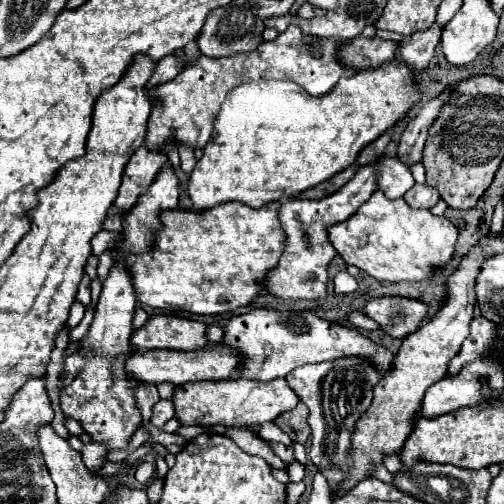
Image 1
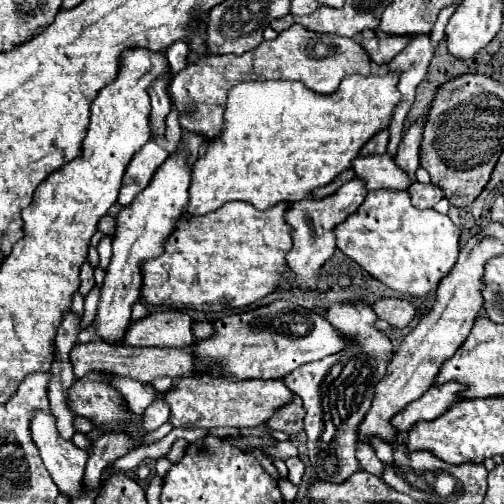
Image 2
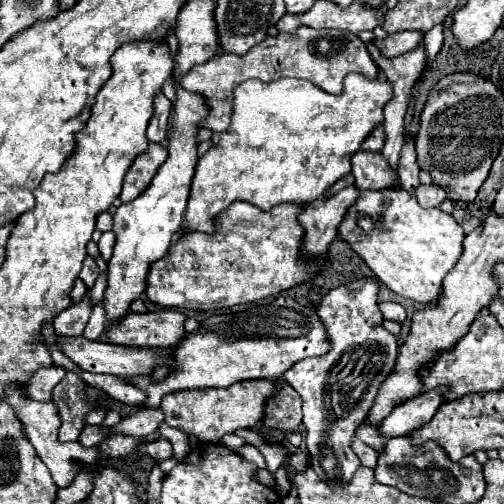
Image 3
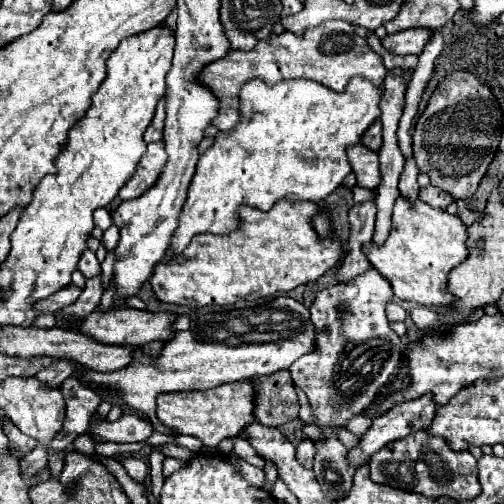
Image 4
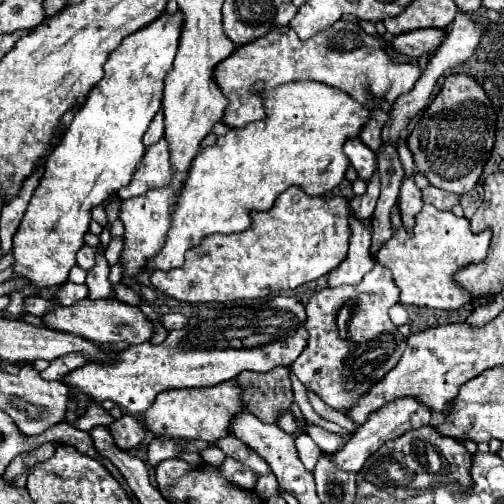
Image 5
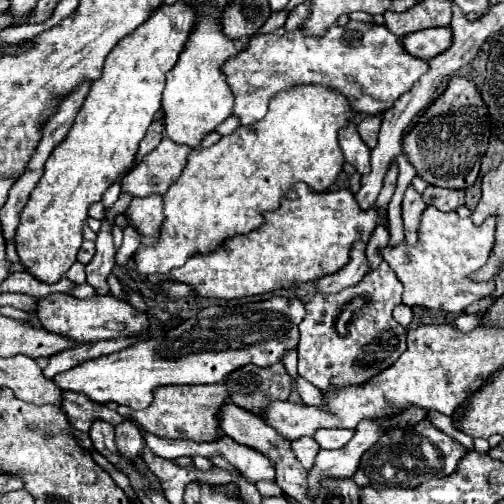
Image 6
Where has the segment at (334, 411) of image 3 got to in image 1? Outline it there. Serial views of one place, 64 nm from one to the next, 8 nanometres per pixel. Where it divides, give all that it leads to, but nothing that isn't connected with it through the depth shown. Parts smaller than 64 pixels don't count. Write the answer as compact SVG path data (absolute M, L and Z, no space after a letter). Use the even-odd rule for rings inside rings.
M358 356L328 360L324 364L300 366L286 376L288 386L300 396L300 400L310 410L310 460L330 484L340 484L340 480L344 480L344 476L352 468L350 438L354 432L354 424L368 410L372 402L372 388L378 380L380 372L376 372L376 368L368 364L368 360L360 360Z

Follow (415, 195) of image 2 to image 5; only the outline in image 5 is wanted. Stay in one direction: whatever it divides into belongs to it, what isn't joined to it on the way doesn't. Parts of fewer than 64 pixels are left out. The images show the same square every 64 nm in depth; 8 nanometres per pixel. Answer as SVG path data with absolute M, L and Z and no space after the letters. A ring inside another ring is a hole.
M426 186L422 190L422 200L424 200L424 204L436 206L438 210L452 210L460 202L460 196L446 194L444 190L438 190L434 186Z

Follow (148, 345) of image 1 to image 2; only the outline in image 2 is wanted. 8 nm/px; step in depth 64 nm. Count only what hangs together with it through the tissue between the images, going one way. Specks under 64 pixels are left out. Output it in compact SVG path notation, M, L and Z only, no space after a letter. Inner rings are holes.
M178 310L152 312L146 318L130 322L122 344L128 346L164 346L164 348L186 348L194 342L190 332L192 318Z

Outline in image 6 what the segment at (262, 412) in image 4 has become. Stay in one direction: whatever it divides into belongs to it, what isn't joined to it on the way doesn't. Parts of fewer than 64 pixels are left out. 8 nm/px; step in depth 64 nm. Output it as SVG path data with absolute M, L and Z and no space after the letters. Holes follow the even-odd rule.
M254 364L238 368L224 380L230 402L248 412L260 414L270 402L286 400L292 388L284 364L272 364L272 368L256 368Z

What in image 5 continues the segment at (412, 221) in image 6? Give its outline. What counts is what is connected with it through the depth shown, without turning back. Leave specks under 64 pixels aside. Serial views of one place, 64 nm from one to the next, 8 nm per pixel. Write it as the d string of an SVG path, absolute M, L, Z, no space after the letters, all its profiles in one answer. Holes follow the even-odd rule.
M414 176L406 178L402 182L400 188L400 214L402 214L402 222L406 226L408 232L412 232L412 224L414 224L414 216L420 212L420 208L424 206L422 196L420 196L420 188L414 184Z

